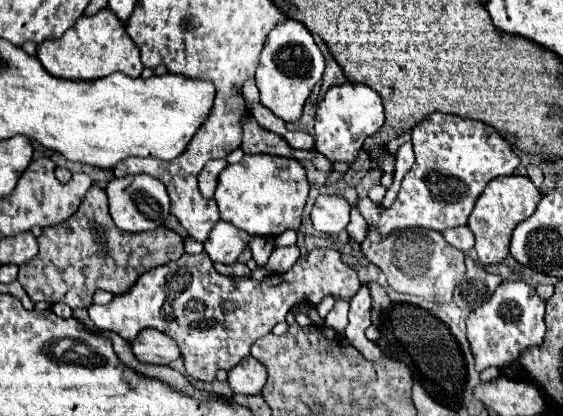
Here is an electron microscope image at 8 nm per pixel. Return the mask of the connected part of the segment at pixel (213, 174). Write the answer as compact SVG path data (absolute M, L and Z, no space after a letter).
M216 159L216 161L208 161L204 165L204 169L200 171L200 177L198 177L198 183L200 183L200 193L206 197L206 199L212 199L214 197L214 191L216 191L216 183L218 183L218 175L222 169L226 169L228 161L226 159Z

